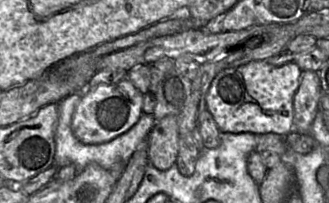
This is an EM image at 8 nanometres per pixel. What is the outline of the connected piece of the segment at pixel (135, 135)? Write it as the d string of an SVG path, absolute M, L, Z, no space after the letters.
M72 93L58 103L58 121L55 128L55 153L53 165L59 169L66 165L74 165L77 173L82 171L88 164L95 163L110 171L112 174L121 175L130 157L137 146L145 141L151 129L156 123L153 114L142 114L139 120L128 131L116 138L100 144L81 143L73 134L71 120L74 110L80 100L81 93Z

